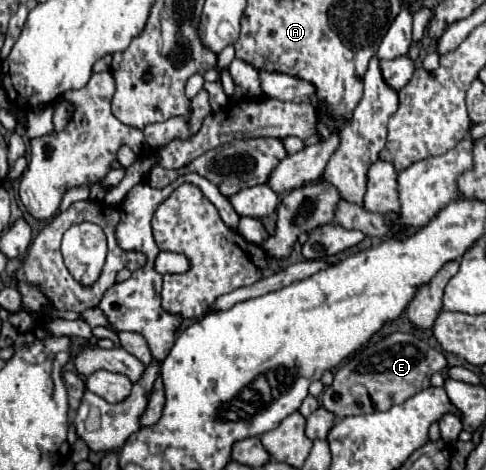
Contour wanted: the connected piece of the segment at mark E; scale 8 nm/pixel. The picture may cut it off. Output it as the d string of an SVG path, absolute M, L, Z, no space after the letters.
M393 333L377 343L365 345L335 373L333 385L323 391L323 407L333 411L339 419L349 415L363 415L391 409L409 397L429 387L433 373L447 367L445 357L411 333Z

